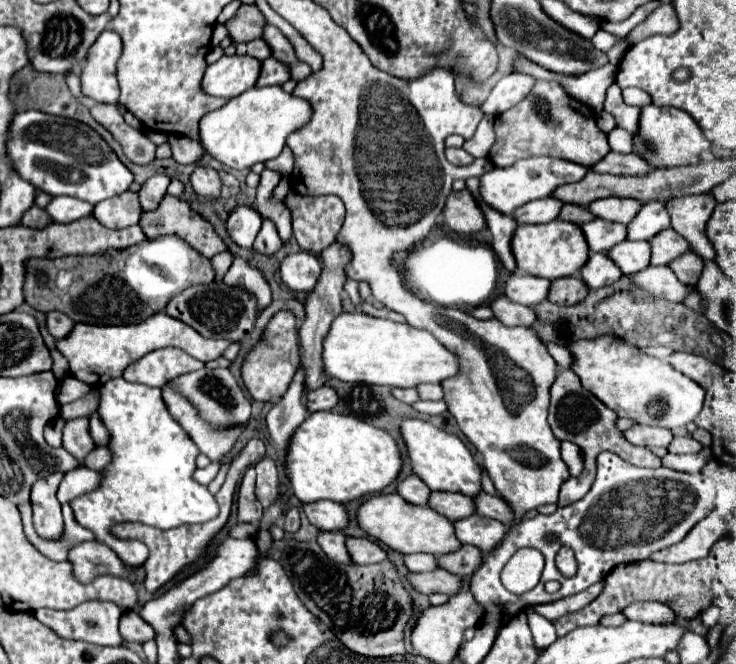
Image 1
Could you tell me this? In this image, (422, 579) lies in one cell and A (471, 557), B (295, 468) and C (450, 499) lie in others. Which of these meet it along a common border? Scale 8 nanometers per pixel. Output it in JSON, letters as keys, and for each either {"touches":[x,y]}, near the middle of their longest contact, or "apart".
{"A":{"touches":[450,572]},"B":"apart","C":"apart"}

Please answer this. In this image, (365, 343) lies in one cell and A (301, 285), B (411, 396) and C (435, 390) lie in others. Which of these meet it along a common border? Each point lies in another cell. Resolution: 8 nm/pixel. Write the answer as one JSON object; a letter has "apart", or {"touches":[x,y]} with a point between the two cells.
{"A":"apart","B":{"touches":[403,387]},"C":{"touches":[427,382]}}

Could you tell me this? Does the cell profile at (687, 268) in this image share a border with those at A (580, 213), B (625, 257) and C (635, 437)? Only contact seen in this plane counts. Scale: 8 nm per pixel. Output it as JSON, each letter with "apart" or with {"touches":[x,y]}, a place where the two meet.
{"A":"apart","B":"apart","C":"apart"}

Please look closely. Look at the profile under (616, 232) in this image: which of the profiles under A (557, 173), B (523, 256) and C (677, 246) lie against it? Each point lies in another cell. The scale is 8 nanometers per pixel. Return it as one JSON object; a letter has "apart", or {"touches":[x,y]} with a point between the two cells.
{"A":"apart","B":{"touches":[584,238]},"C":"apart"}

